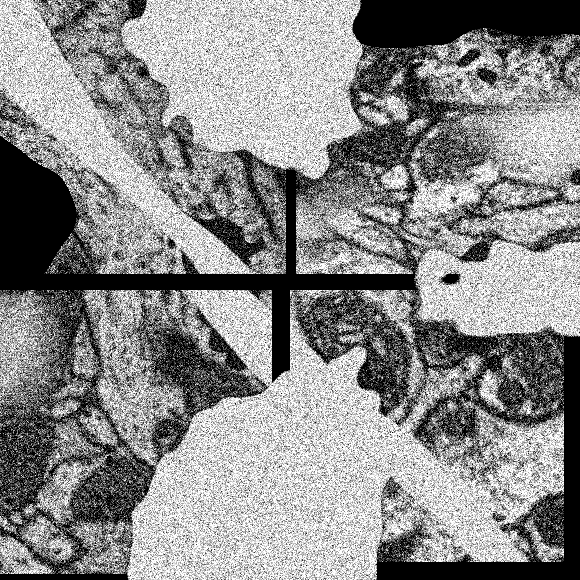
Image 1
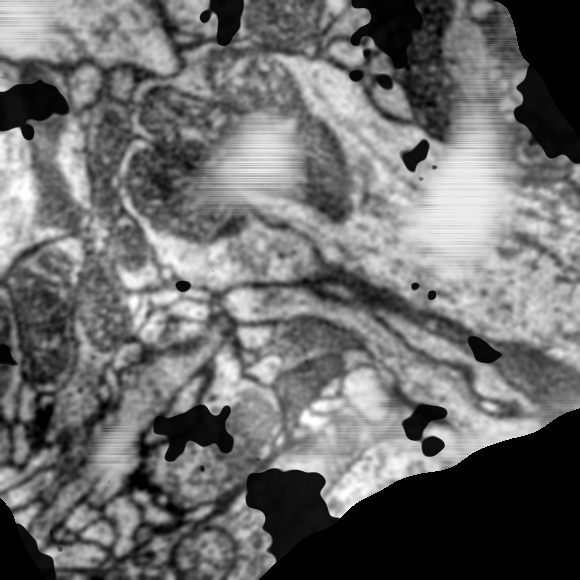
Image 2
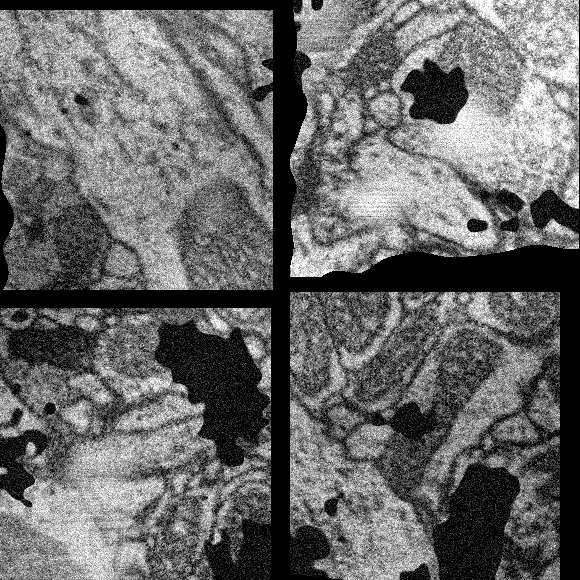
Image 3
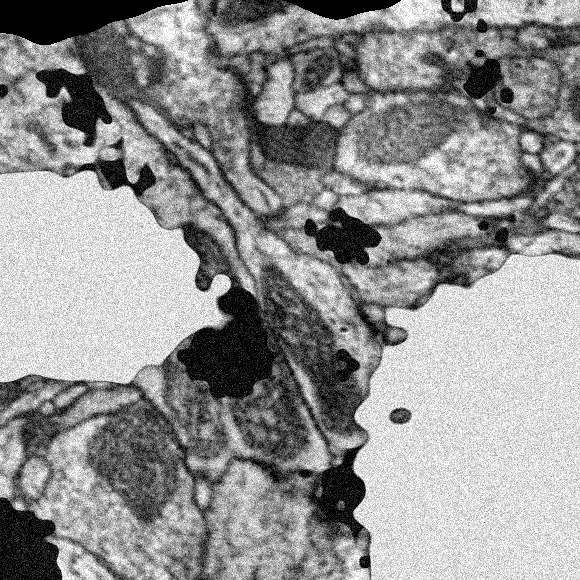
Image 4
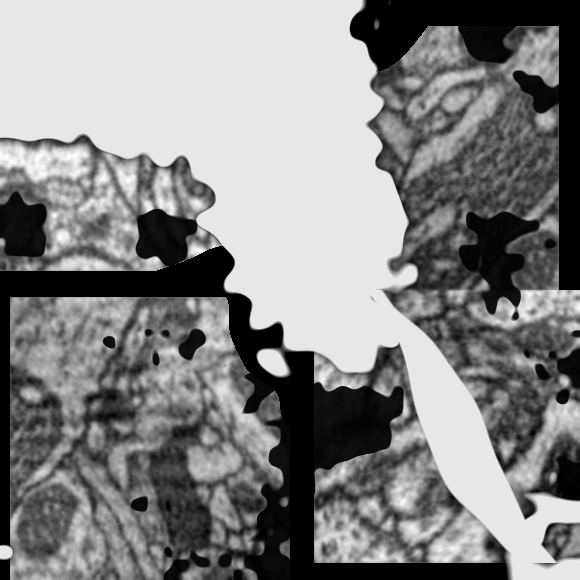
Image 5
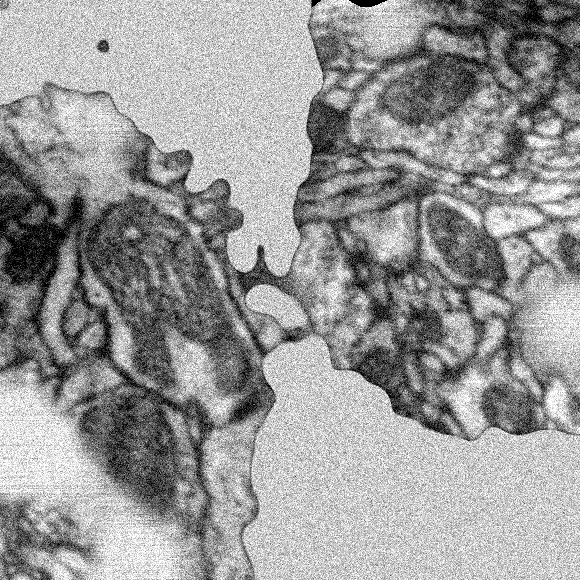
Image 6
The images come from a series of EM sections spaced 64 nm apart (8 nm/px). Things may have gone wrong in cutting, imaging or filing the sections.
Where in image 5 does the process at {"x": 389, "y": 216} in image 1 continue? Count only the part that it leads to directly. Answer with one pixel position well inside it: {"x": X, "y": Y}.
{"x": 156, "y": 553}

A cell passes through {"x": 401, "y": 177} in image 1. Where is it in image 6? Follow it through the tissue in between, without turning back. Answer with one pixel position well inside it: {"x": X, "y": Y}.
{"x": 405, "y": 162}

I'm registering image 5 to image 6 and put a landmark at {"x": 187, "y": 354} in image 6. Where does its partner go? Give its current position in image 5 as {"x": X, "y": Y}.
{"x": 450, "y": 216}

